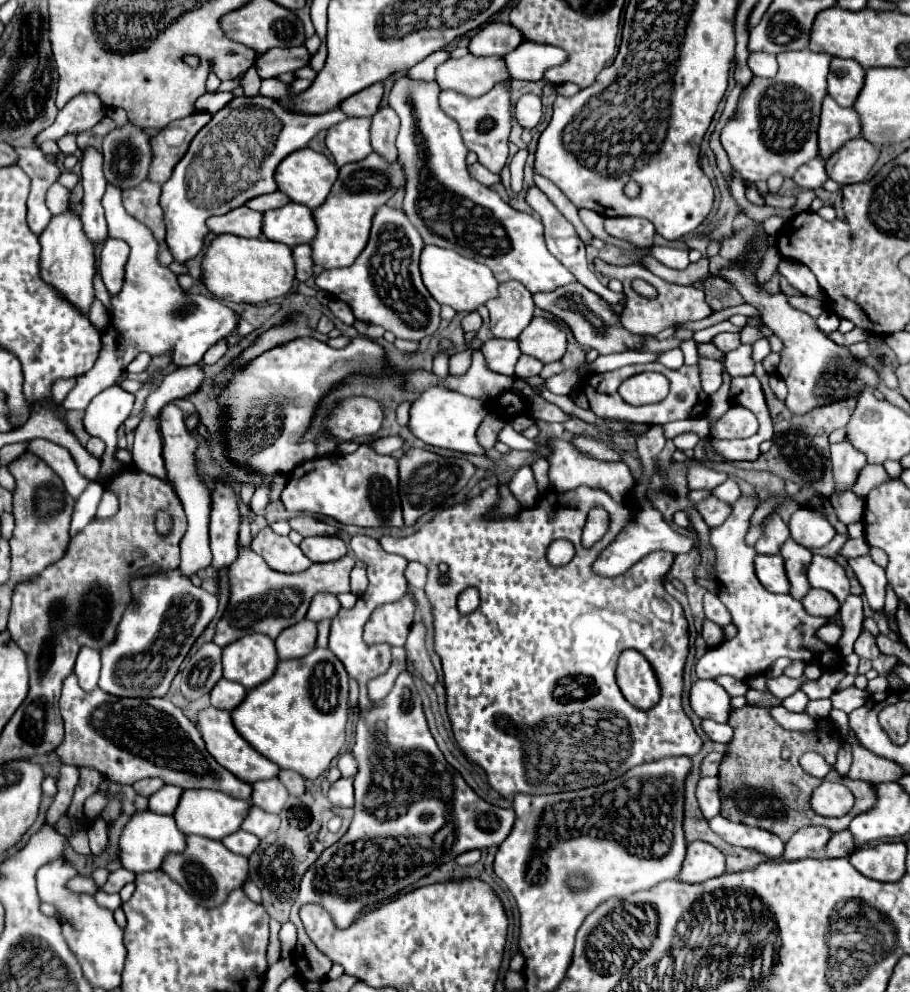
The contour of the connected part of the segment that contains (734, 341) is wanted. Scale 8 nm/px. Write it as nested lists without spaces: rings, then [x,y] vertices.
[[[719,333],[715,339],[713,339],[713,345],[723,351],[723,353],[729,353],[733,349],[737,349],[741,343],[739,343],[739,333]]]

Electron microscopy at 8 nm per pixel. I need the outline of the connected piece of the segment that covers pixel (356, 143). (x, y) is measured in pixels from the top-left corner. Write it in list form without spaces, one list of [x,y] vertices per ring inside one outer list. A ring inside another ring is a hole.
[[[345,119],[327,131],[325,145],[339,167],[361,161],[373,151],[369,145],[369,127],[371,119]]]

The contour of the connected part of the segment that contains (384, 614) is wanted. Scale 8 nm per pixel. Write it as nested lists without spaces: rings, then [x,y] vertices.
[[[405,595],[397,603],[387,603],[377,607],[365,625],[363,639],[373,643],[389,643],[395,647],[403,647],[413,625],[415,603]]]

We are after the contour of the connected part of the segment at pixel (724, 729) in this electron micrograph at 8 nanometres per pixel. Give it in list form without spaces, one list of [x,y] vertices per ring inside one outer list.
[[[703,721],[701,729],[705,735],[715,743],[729,743],[733,737],[733,729],[727,723],[715,723],[715,721]]]

